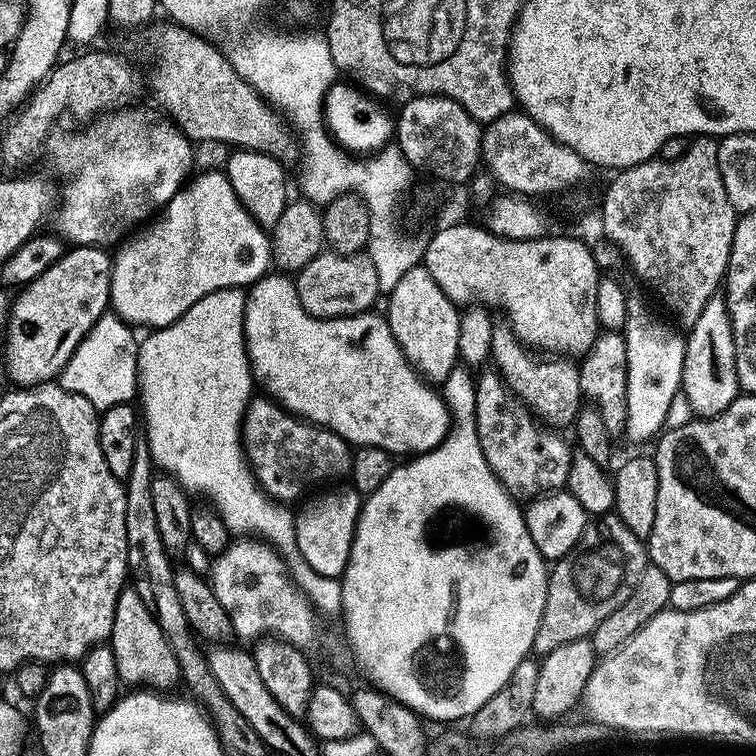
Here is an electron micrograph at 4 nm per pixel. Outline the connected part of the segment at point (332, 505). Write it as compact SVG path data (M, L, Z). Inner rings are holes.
M340 486L317 491L315 495L308 498L313 498L313 500L305 499L299 505L299 507L301 506L300 512L298 508L294 516L296 545L306 566L310 566L310 570L318 570L318 574L322 574L326 578L343 577L350 558L350 546L354 542L356 519L360 516L362 507L362 497L355 488L351 486L336 487ZM328 490L329 492L324 492Z

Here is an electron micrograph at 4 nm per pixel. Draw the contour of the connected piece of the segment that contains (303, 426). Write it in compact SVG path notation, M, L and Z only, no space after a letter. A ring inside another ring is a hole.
M264 394L253 395L247 401L243 413L240 442L244 445L244 456L248 459L248 466L256 477L256 483L273 500L299 501L317 486L339 481L336 480L339 476L347 477L351 473L353 449L348 441L334 434L329 428L321 428L319 424L310 424L299 416L293 416Z

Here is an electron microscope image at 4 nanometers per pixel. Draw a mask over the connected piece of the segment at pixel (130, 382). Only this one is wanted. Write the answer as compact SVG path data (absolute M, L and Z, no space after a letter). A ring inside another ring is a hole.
M115 313L100 316L71 356L58 382L72 393L82 394L100 412L110 406L129 403L138 392L139 343L133 332Z

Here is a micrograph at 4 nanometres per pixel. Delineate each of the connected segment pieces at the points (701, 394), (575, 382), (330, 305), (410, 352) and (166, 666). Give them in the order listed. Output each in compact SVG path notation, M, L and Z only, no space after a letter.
M717 294L710 298L698 322L687 333L684 346L682 395L688 399L697 417L707 418L726 410L726 406L730 406L730 402L734 402L741 392L736 373L736 347L732 320L728 316L725 297Z
M497 326L492 339L490 360L504 380L504 385L545 425L564 430L567 424L569 427L575 421L582 407L582 393L580 370L571 359L556 354L537 354L516 337L511 327Z
M331 250L318 253L302 271L295 273L298 302L319 320L333 320L343 316L356 316L359 312L369 311L372 303L382 296L378 286L378 270L372 257L364 252L340 254Z
M423 266L406 270L398 286L387 293L386 300L386 319L405 358L423 379L436 386L443 385L446 374L450 374L458 362L458 322L461 309L450 302L446 294L442 294L442 286L430 278Z
M131 586L120 591L118 606L114 606L110 643L118 661L118 674L125 685L132 684L128 686L136 690L172 690L175 684L181 683L178 658L174 658L170 642L162 626L158 626L155 612Z

